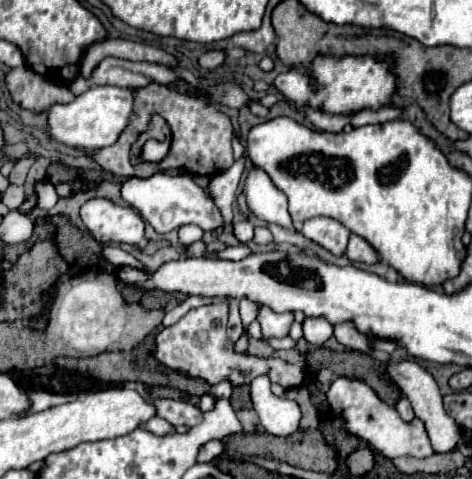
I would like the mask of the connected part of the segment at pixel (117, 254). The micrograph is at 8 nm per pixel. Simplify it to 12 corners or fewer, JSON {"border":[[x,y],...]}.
{"border":[[103,247],[113,265],[129,265],[151,273],[141,261],[119,247]]}

